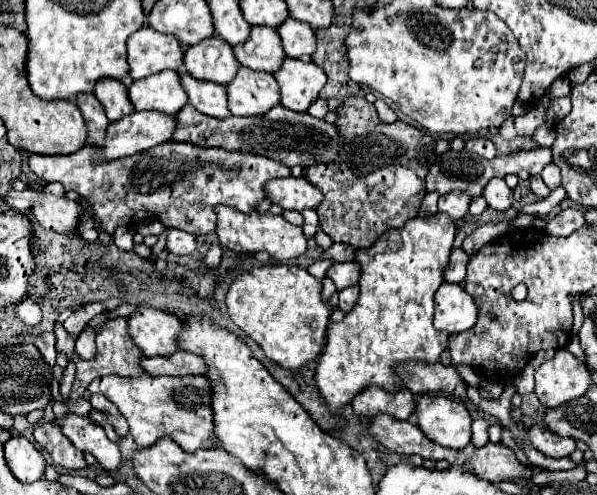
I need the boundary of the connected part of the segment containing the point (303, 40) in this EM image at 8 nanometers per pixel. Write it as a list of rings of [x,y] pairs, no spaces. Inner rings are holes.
[[[287,17],[285,23],[279,25],[277,33],[281,35],[287,57],[299,59],[301,55],[315,53],[317,41],[315,41],[315,31],[311,29],[311,25],[303,23],[303,21],[295,21],[293,17]]]

